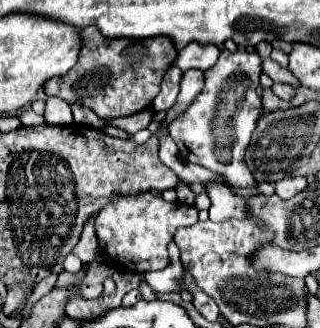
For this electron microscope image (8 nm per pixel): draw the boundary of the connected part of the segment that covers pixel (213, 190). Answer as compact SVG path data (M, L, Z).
M205 183L207 195L211 197L213 207L209 209L211 221L225 221L225 219L245 219L249 217L249 211L245 207L245 199L231 193L231 187L223 183Z

